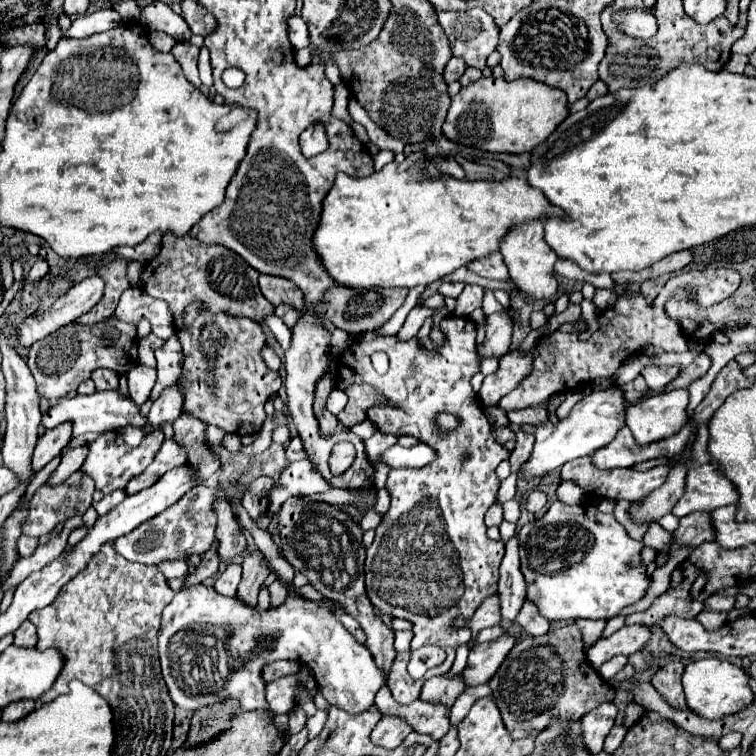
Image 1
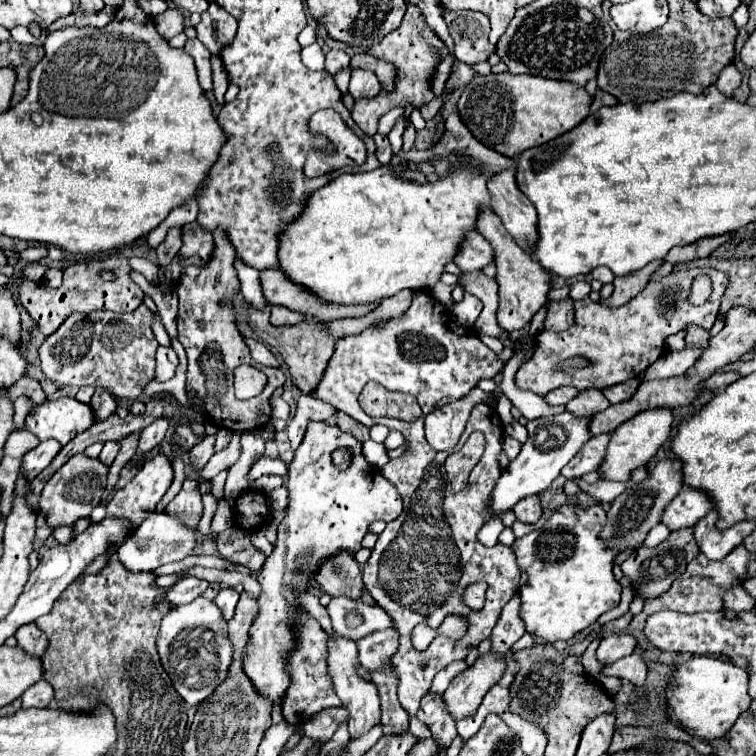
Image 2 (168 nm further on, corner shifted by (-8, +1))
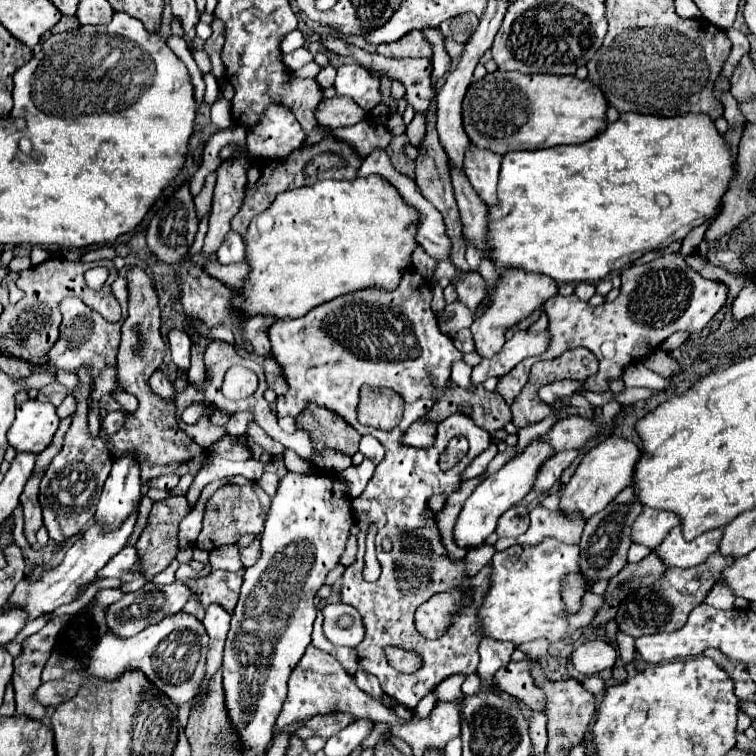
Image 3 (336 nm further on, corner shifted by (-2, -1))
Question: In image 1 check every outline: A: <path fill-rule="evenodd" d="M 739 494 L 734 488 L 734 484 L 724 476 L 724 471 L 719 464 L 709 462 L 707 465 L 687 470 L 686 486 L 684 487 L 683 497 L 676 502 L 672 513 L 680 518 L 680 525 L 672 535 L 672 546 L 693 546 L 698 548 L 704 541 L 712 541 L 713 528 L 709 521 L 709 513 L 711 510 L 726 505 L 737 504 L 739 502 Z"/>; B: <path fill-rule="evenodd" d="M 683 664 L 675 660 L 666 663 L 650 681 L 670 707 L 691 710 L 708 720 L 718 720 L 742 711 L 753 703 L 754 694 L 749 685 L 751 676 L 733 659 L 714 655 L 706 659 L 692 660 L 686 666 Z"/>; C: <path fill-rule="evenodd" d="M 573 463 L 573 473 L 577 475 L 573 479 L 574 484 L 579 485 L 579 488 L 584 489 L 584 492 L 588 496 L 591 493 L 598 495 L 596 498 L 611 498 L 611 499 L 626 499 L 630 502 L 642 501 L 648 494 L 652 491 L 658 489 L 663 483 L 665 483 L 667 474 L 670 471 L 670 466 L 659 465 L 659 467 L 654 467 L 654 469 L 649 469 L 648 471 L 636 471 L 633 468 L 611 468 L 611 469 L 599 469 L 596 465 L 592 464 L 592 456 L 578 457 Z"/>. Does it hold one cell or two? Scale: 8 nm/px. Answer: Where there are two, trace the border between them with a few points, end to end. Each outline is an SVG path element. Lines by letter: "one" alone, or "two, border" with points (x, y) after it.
A: two, border (708, 513), (706, 511), (694, 511), (680, 518)
B: two, border (685, 666), (681, 676), (681, 684), (688, 709)
C: one

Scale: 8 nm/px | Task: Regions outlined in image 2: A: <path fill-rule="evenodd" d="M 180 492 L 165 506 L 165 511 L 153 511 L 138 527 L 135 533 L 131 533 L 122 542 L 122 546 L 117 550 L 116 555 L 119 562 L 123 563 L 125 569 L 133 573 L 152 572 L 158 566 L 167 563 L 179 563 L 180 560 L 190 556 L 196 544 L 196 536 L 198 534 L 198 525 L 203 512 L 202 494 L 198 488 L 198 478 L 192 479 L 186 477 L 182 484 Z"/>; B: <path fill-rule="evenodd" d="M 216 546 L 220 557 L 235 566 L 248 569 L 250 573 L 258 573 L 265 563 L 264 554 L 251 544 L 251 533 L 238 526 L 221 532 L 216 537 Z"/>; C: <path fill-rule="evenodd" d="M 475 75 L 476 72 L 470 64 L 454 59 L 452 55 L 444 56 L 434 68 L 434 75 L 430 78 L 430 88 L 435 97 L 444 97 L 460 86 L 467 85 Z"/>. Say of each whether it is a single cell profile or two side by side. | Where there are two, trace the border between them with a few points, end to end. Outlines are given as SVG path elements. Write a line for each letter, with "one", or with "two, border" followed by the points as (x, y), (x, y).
A: two, border (164, 512), (178, 515), (188, 525), (197, 529)
B: one
C: two, border (454, 59), (441, 92), (443, 95)

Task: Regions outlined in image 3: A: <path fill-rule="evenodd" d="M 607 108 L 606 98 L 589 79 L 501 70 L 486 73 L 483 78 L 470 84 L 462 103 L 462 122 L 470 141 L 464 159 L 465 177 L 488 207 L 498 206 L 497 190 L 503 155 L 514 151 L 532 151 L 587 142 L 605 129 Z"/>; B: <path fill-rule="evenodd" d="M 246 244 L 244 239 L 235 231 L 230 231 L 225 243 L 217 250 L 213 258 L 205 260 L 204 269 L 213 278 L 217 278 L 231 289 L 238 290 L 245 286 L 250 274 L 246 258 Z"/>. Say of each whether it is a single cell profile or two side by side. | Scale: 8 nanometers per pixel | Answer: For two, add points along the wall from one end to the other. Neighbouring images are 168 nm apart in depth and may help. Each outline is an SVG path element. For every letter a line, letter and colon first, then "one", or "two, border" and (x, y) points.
A: two, border (470, 143), (472, 142), (478, 148), (490, 149), (501, 157)
B: two, border (213, 257), (224, 264), (244, 261)

